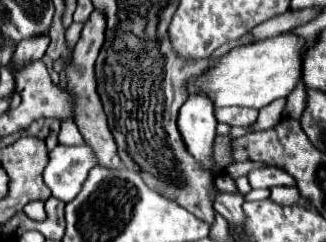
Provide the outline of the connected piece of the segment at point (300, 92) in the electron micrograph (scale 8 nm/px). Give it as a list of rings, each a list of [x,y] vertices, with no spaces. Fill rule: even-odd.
[[[300,81],[294,91],[288,95],[286,99],[286,107],[284,107],[284,115],[290,119],[300,119],[302,111],[306,107],[306,85]]]

